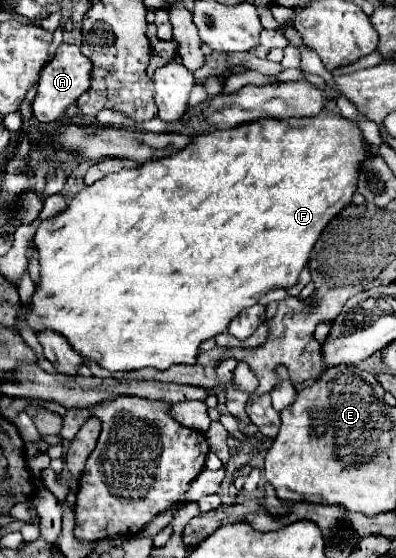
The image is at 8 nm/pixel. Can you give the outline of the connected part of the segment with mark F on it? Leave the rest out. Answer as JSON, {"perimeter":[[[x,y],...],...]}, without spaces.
{"perimeter":[[[322,109],[314,117],[288,117],[288,119],[256,119],[250,123],[242,123],[230,129],[220,131],[196,131],[190,135],[190,143],[164,157],[152,159],[136,169],[122,169],[118,173],[110,173],[96,181],[90,187],[84,187],[78,195],[72,197],[70,205],[58,213],[56,217],[44,219],[36,231],[34,245],[40,251],[40,283],[36,285],[36,293],[32,299],[32,311],[28,315],[28,325],[38,333],[42,329],[52,329],[62,333],[72,347],[88,359],[94,359],[108,371],[130,371],[142,367],[166,369],[174,363],[192,365],[198,355],[198,345],[204,339],[216,337],[228,329],[228,323],[240,315],[240,311],[256,305],[260,297],[264,297],[272,289],[290,289],[298,283],[300,271],[306,267],[310,253],[328,227],[328,223],[352,203],[352,195],[358,191],[360,169],[366,159],[372,159],[374,145],[370,145],[358,123],[350,121],[342,115],[334,115],[332,111]]]}

